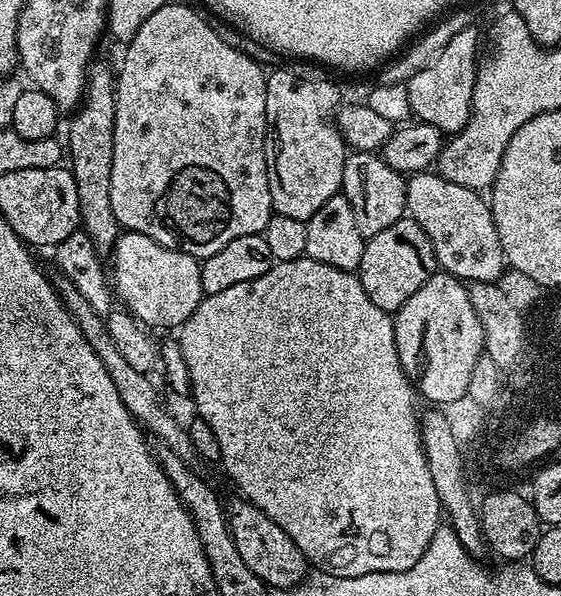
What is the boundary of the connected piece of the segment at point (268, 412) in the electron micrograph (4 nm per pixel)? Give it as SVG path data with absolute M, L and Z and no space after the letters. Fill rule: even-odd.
M305 256L287 262L275 262L268 272L264 272L264 276L260 276L256 280L244 280L244 284L232 284L232 288L224 288L224 292L205 295L196 308L196 312L192 312L192 316L188 316L188 320L180 328L177 338L180 348L183 350L184 361L188 366L189 393L192 397L194 396L194 406L198 409L197 417L206 421L208 428L212 428L216 440L220 443L221 469L226 469L227 476L234 481L234 486L238 489L235 491L241 497L245 498L247 502L251 502L256 508L260 508L260 512L264 512L264 516L276 520L276 524L280 524L280 528L284 528L284 532L288 532L288 536L292 536L292 544L296 544L296 548L300 548L300 552L304 552L306 561L311 567L317 568L323 574L351 578L352 576L364 576L368 572L404 572L408 568L412 568L412 564L416 564L416 560L420 560L420 556L424 556L424 548L428 548L436 528L440 525L444 511L442 501L438 499L436 484L432 484L432 472L428 470L428 460L422 447L422 423L420 413L418 414L420 395L414 389L414 383L410 381L410 377L400 364L400 356L396 352L393 317L387 311L376 308L376 304L372 304L372 300L368 300L368 292L364 292L364 284L360 284L357 273L332 268L332 264L320 264L320 260L312 260Z

